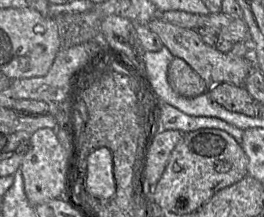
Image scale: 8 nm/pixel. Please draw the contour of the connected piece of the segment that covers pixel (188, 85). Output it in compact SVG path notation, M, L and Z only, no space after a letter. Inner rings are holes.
M173 57L167 77L173 90L181 96L196 97L207 91L204 80L182 58Z

